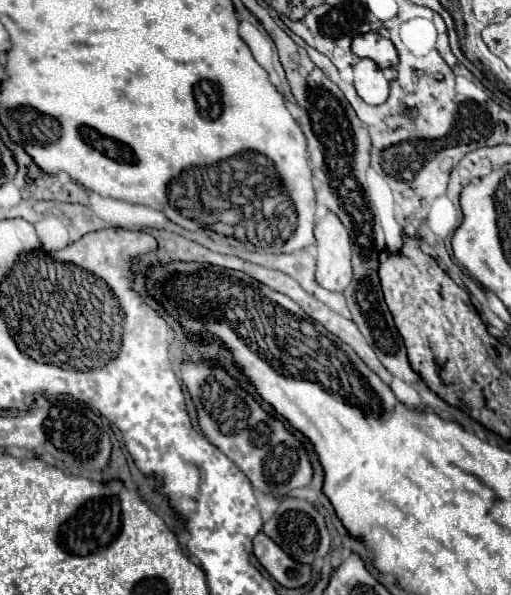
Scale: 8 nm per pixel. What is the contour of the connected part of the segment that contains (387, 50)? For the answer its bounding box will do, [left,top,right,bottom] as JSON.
[351,32,399,68]

